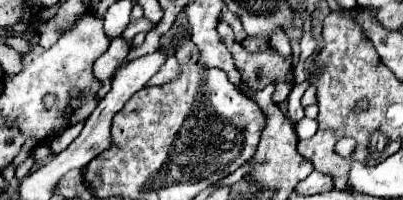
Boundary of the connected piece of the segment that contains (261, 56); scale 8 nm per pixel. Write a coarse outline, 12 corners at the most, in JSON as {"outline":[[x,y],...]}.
{"outline":[[226,23],[220,39],[232,53],[242,81],[256,91],[276,83],[274,103],[294,85],[292,63],[274,49],[246,53]]}

